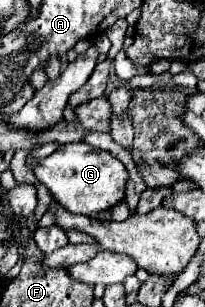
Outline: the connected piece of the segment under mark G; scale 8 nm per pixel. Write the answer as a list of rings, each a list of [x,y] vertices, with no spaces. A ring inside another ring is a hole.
[[[88,143],[62,145],[52,155],[28,163],[28,167],[36,179],[50,189],[52,197],[70,213],[90,215],[110,209],[124,199],[124,185],[128,179],[124,165],[110,151],[96,151]]]

